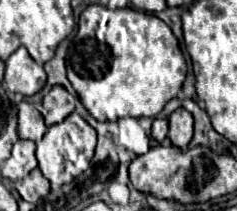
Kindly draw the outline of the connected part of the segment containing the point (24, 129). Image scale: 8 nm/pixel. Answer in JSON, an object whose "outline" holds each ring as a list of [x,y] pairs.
{"outline":[[[21,102],[19,104],[19,126],[17,126],[17,134],[19,138],[27,138],[33,142],[39,142],[45,134],[47,126],[43,122],[41,112],[29,104],[29,102]]]}

